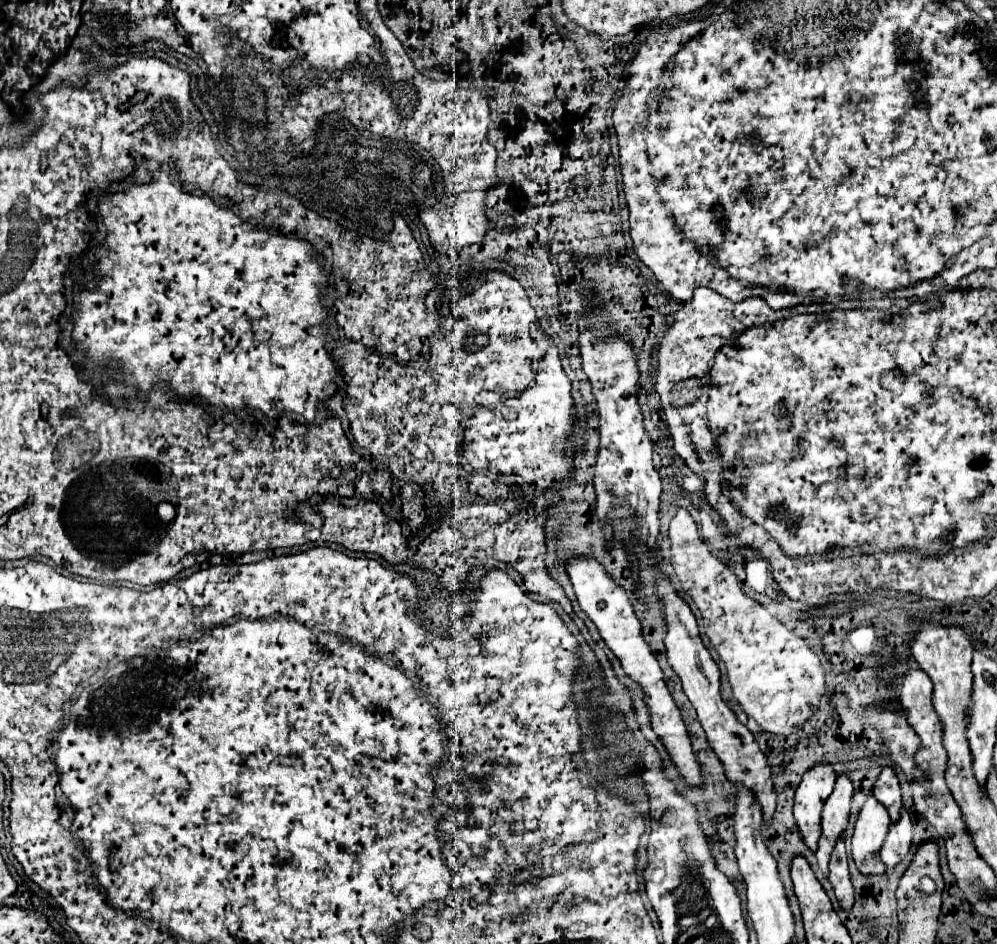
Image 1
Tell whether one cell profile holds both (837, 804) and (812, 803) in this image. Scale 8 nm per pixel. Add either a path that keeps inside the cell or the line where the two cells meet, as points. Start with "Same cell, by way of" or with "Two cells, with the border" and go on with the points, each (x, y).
Two cells, with the border (816, 853), (819, 848), (818, 840), (821, 836), (821, 813), (824, 804), (834, 791), (836, 778), (838, 777)

